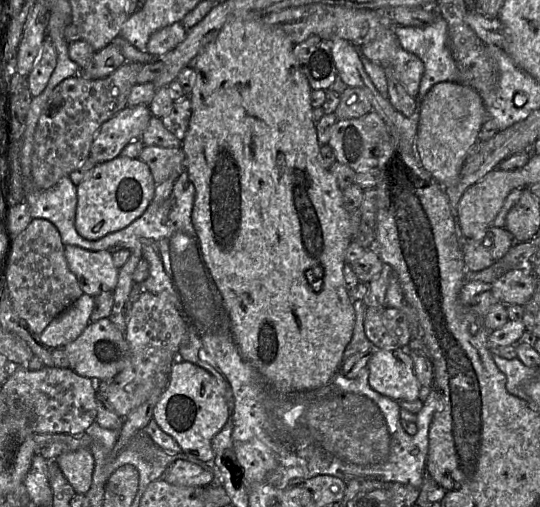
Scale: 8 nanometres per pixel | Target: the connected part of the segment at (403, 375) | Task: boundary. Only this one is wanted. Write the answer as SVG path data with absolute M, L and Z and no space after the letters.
M406 348L375 349L368 366L374 391L396 401L421 399L421 385Z

